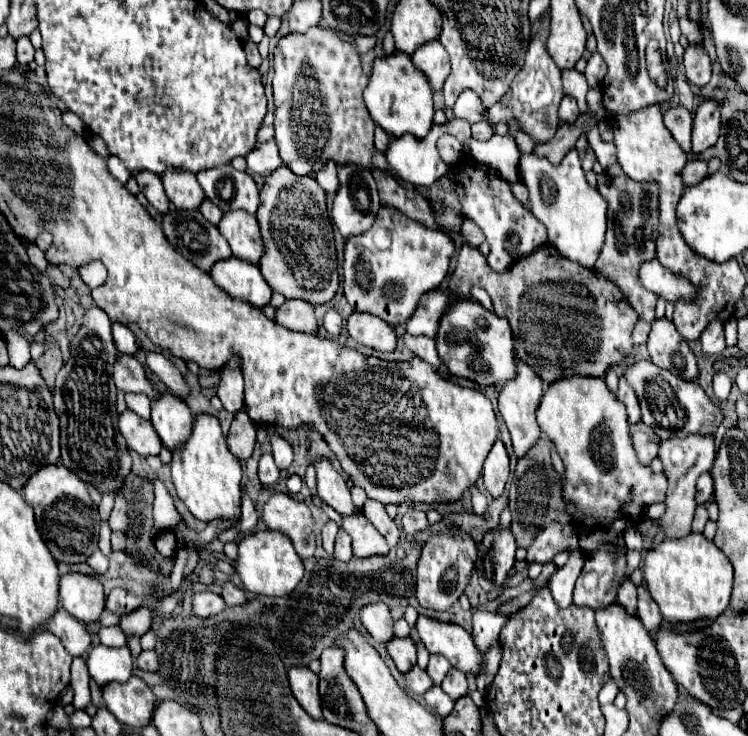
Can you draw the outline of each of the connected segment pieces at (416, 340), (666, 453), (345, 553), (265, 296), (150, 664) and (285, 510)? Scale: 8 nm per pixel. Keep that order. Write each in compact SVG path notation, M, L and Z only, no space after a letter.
M406 333L406 335L404 335L404 343L406 343L406 347L408 347L416 357L428 361L434 369L440 369L442 361L440 361L440 357L438 357L436 343L434 343L432 339L428 339L428 337L414 337L414 335Z
M692 437L660 441L660 459L664 463L664 473L668 475L668 495L666 495L666 513L658 519L658 527L664 533L664 539L682 539L690 533L690 523L694 517L696 501L694 501L694 485L696 479L712 469L716 459L714 439L712 437Z
M340 529L336 535L336 545L334 545L334 557L340 561L350 561L352 559L352 545L350 545L350 535Z
M232 257L228 261L218 261L210 275L214 283L220 285L220 289L224 289L228 295L252 303L258 309L266 307L272 299L272 289L264 281L260 269L242 259Z
M142 651L136 659L136 667L142 669L142 671L150 671L154 673L158 667L160 667L160 659L158 659L158 653L156 651Z
M274 493L264 505L262 519L268 529L276 529L288 535L302 559L314 555L316 551L314 517L306 503L286 493Z

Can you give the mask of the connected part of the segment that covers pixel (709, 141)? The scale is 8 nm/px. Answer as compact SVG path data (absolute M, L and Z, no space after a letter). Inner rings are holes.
M706 99L694 113L692 125L692 151L702 153L716 143L720 135L720 103Z

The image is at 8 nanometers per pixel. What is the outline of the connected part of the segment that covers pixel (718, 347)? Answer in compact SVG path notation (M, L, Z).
M712 321L712 325L708 325L708 329L704 331L704 337L700 337L700 345L702 345L702 351L706 355L722 353L724 347L726 347L726 343L724 343L724 323Z

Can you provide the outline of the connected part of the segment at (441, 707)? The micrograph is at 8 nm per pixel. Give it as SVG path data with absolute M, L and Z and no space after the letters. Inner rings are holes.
M434 685L424 697L426 697L426 703L428 703L430 711L440 715L440 717L446 717L454 709L454 701L438 685Z

